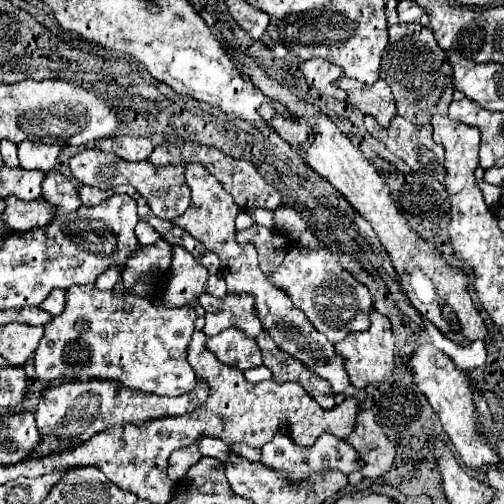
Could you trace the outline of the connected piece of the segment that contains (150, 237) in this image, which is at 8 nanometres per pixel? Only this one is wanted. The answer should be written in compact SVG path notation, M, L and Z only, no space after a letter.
M138 222L138 224L136 224L136 238L138 238L138 242L140 242L142 246L148 246L148 244L154 244L154 242L160 238L160 234L158 234L150 224Z

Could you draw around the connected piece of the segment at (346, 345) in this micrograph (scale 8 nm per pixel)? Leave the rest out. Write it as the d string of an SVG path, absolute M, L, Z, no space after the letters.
M370 312L370 328L364 332L348 332L348 336L334 344L336 354L344 358L346 372L350 376L350 384L360 390L370 390L380 386L384 380L388 380L394 372L394 336L390 330L390 322L380 312Z

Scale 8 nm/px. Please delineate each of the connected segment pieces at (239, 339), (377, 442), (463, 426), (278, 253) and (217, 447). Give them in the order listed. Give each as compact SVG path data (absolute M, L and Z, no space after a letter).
M228 328L228 330L208 338L206 346L208 346L208 350L214 352L214 356L220 362L234 366L238 370L256 368L262 364L262 354L260 354L256 340L246 338L236 328Z
M372 410L358 412L356 428L348 440L364 460L364 468L360 470L364 478L378 478L392 468L392 442L376 422Z
M422 344L410 356L408 368L412 372L414 384L420 388L420 392L428 398L434 412L440 416L442 426L444 426L446 434L450 436L454 448L458 450L460 458L464 460L464 464L470 468L476 468L476 470L482 466L488 466L488 464L496 464L500 460L498 454L492 452L490 446L486 444L486 440L482 436L478 436L478 432L476 432L472 382L464 374L460 374L460 370L452 364L452 360L444 352L436 350L432 344Z
M250 226L248 230L236 232L236 240L240 242L250 242L258 250L260 258L260 268L264 272L270 272L278 268L286 256L286 240L278 232L272 232L264 226Z
M202 436L202 438L196 442L196 446L200 448L200 454L202 454L202 456L214 456L214 458L218 458L220 462L226 462L228 452L230 452L230 448L224 446L222 440L216 440L216 438L210 438L210 436Z

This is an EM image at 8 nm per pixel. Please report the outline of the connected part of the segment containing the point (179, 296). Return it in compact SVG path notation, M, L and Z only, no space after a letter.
M174 246L172 254L172 278L168 288L164 288L160 294L160 302L166 308L186 306L198 300L202 294L206 294L206 282L210 276L208 270L200 266L184 248Z

